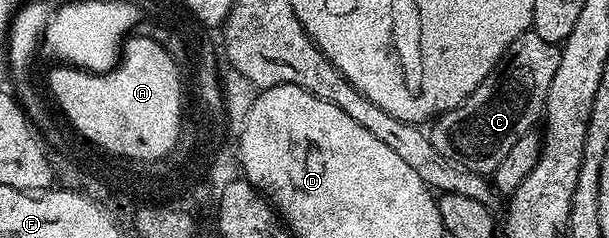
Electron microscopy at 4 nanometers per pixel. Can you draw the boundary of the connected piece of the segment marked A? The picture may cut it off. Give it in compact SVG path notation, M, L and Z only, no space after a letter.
M137 35L126 39L120 61L110 72L86 72L72 66L57 66L52 69L52 84L62 101L67 102L70 115L94 139L107 142L107 147L124 150L133 156L158 156L172 145L172 131L179 122L179 104L183 101L182 85L173 76L173 63L165 60L166 51L162 51L160 39Z

